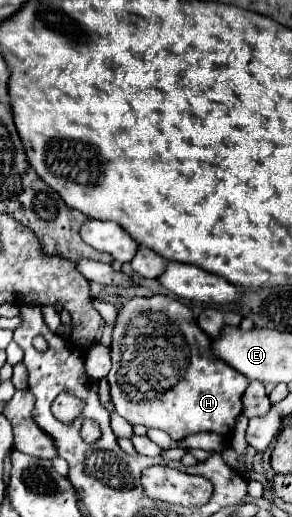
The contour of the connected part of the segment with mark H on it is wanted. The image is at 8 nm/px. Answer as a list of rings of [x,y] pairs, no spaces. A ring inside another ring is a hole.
[[[166,295],[126,301],[112,331],[110,347],[112,369],[108,383],[112,403],[132,425],[142,423],[162,429],[174,441],[202,431],[232,437],[236,419],[242,413],[242,393],[248,379],[210,357],[210,337],[202,333],[182,301]]]

